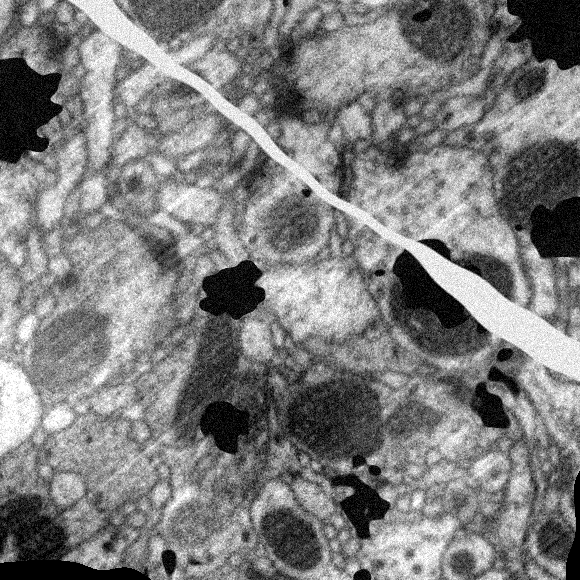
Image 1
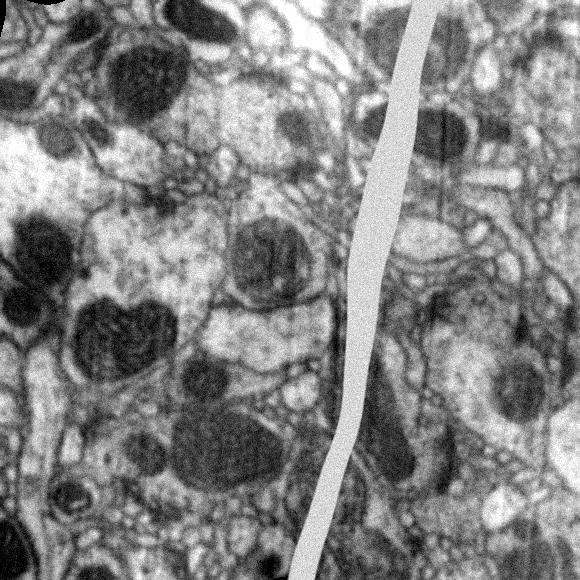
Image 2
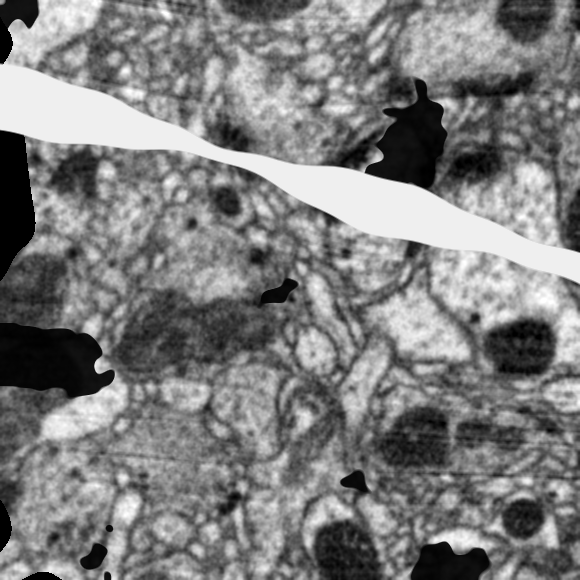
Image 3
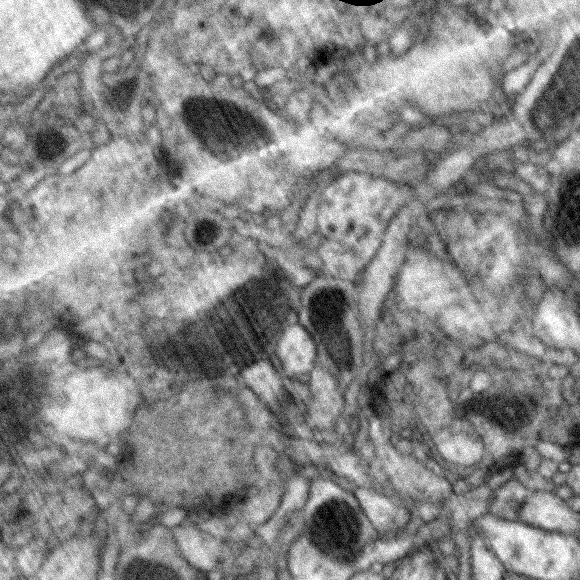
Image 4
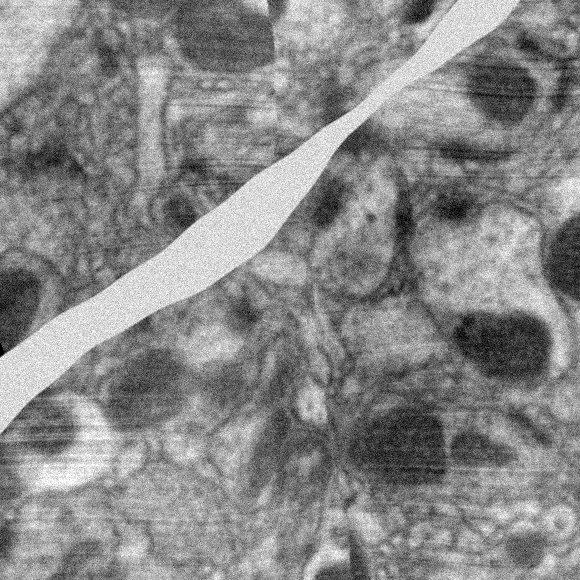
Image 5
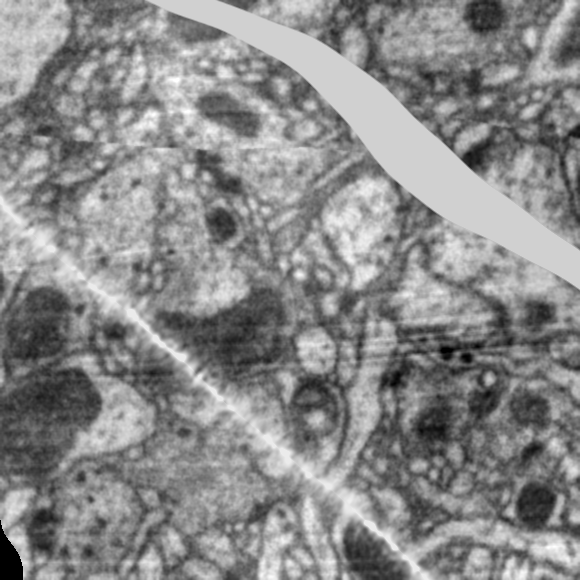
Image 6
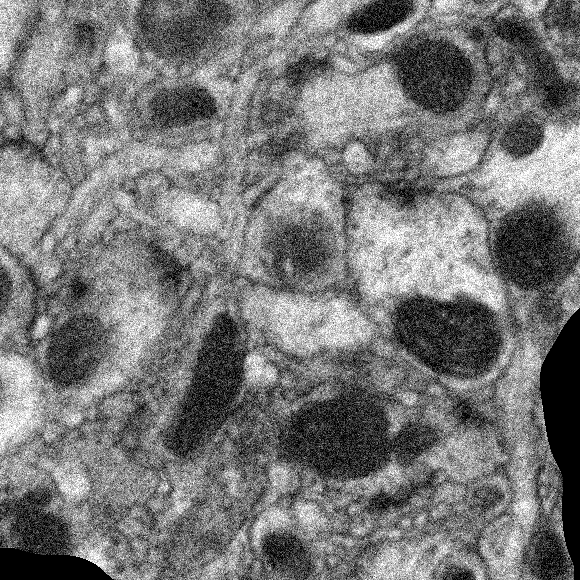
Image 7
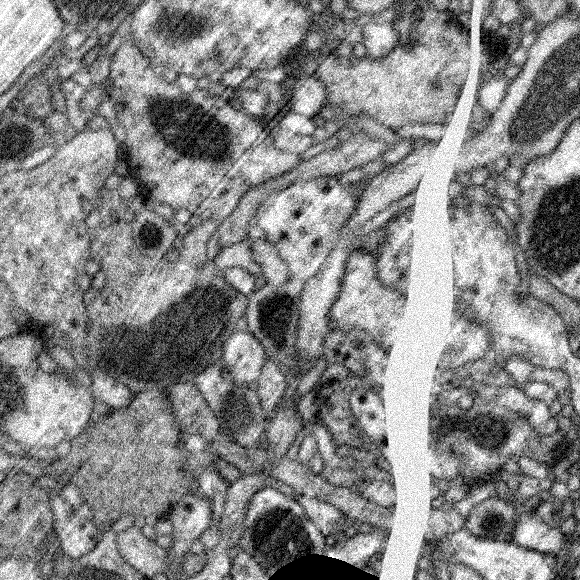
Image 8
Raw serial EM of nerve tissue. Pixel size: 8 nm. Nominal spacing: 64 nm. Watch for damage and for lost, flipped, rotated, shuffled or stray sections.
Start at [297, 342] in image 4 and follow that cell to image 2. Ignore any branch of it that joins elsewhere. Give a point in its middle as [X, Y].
[298, 395]

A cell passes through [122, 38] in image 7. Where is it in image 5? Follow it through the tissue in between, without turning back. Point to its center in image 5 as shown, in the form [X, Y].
[154, 71]

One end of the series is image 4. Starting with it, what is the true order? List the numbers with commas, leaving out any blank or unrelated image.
4, 8, 6, 3, 5, 1, 7, 2

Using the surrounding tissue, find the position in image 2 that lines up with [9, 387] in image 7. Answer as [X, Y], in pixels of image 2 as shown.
[574, 429]

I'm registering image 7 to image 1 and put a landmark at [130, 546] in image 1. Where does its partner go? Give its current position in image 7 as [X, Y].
[132, 553]

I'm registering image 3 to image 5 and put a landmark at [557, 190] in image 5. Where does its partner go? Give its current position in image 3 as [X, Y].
[574, 131]

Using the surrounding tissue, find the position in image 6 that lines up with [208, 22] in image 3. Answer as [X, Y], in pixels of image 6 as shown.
[146, 58]

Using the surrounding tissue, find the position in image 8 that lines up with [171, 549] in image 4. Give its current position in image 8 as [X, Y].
[120, 554]

